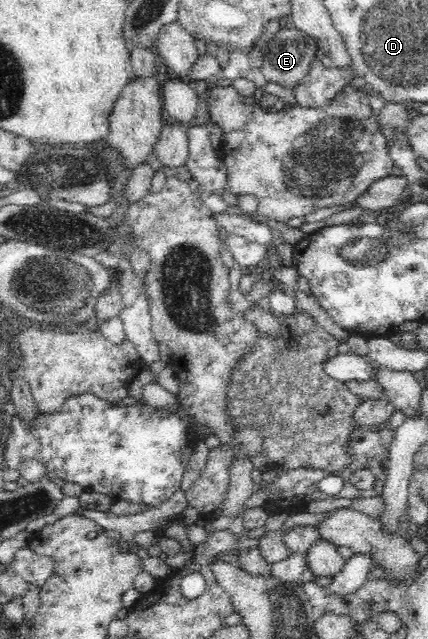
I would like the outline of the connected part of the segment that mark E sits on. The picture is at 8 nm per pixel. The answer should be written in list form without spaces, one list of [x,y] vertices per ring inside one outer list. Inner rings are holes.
[[[293,24],[281,27],[263,54],[261,72],[267,82],[293,89],[309,72],[311,62],[315,60],[315,50],[322,53],[317,44],[307,39],[307,33]]]

